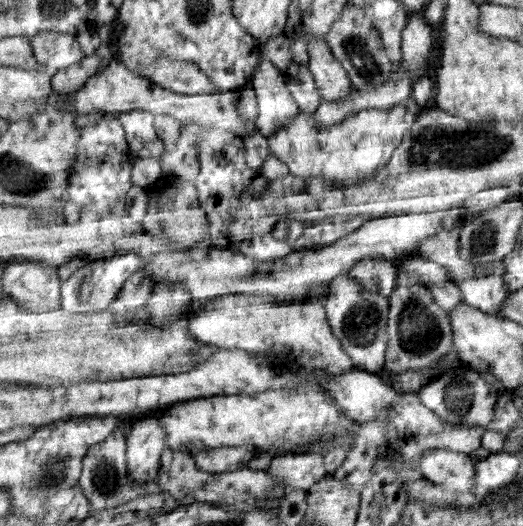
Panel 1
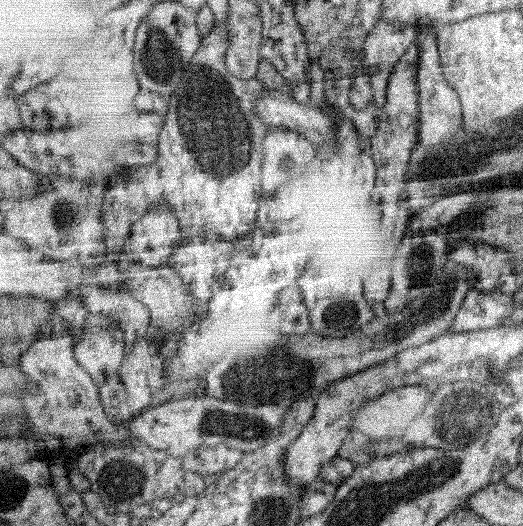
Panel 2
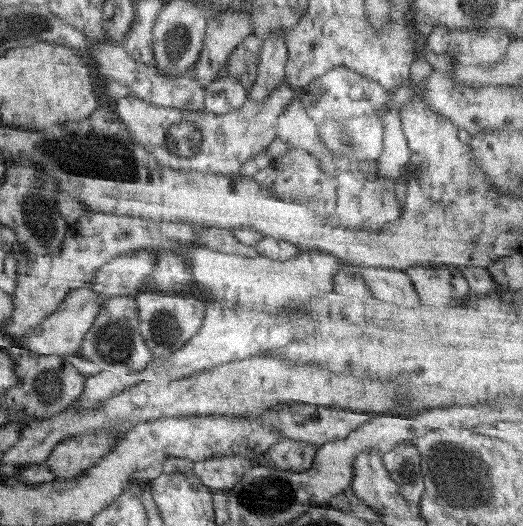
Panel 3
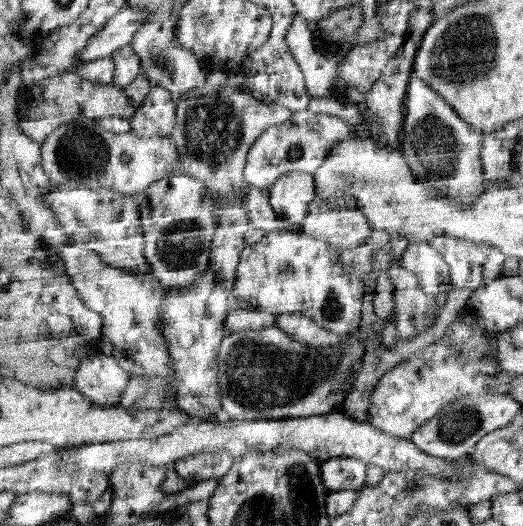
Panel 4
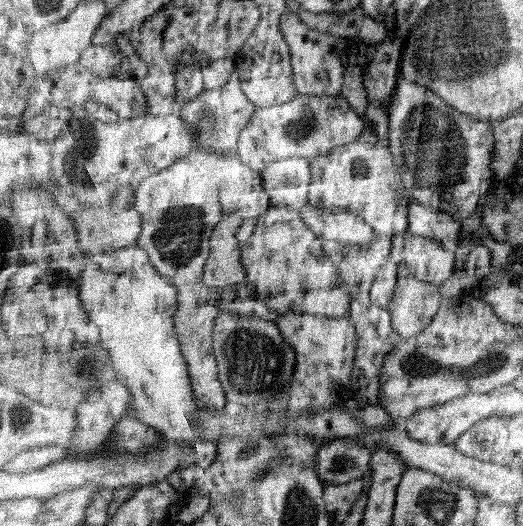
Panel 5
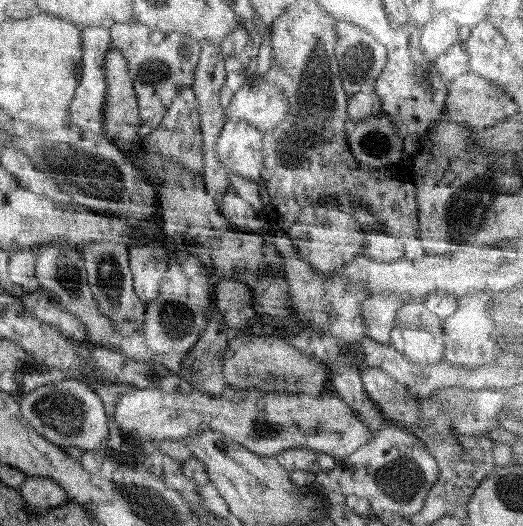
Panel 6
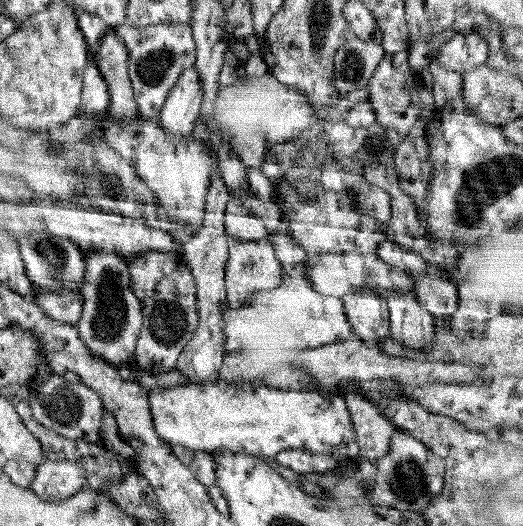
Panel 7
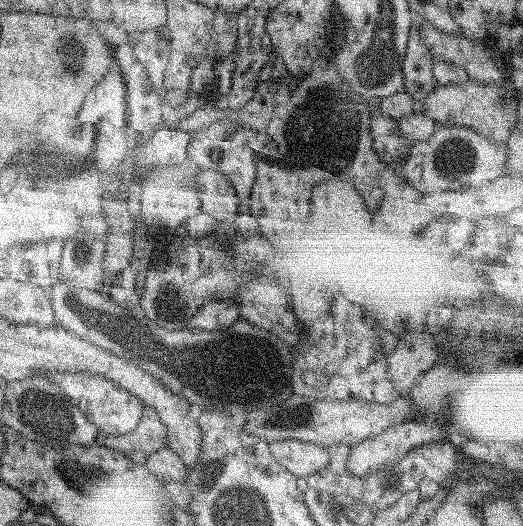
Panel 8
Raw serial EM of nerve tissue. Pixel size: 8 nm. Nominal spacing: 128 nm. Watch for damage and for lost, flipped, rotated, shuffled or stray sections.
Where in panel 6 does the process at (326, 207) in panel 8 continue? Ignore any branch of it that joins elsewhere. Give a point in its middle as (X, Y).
(378, 247)

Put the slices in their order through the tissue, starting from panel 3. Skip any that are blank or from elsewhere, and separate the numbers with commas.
3, 1, 7, 6, 2, 8, 4, 5

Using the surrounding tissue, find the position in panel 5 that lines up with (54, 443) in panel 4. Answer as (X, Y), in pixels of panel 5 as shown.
(58, 455)

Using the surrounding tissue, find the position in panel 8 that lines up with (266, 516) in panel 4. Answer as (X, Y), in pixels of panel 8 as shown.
(240, 512)

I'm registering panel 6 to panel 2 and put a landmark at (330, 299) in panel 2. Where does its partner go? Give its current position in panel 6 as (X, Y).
(192, 299)

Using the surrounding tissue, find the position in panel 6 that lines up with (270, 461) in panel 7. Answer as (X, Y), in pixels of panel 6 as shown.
(270, 461)

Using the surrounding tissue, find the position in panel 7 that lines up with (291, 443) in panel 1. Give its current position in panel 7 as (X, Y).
(231, 443)

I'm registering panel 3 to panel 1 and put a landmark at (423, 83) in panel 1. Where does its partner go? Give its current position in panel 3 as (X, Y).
(112, 85)

